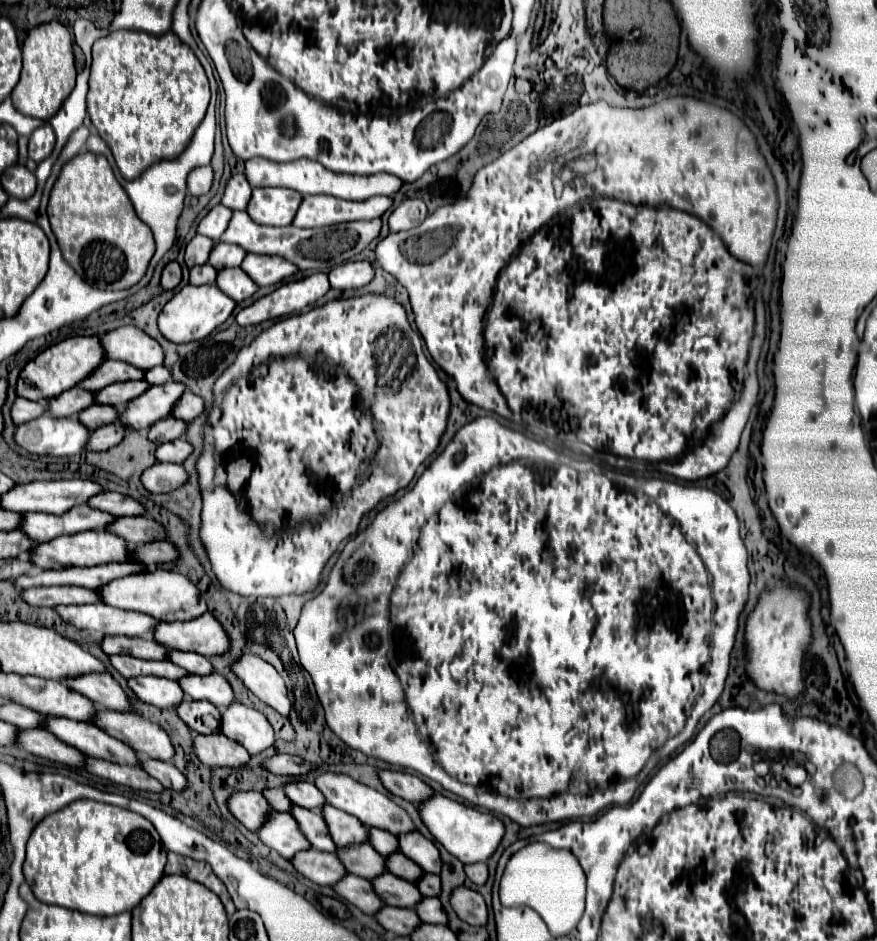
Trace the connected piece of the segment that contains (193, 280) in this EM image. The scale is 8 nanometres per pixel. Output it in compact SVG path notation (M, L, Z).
M202 264L202 266L190 268L190 284L192 286L214 284L214 280L216 280L216 270L210 264Z

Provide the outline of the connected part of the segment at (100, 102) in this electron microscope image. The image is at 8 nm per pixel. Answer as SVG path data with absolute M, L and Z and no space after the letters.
M118 30L96 40L92 50L88 84L88 116L96 126L100 138L108 142L116 166L126 180L138 178L154 162L176 158L188 146L210 102L208 78L202 64L198 62L194 52L172 32L166 32L162 36L150 36L144 32Z

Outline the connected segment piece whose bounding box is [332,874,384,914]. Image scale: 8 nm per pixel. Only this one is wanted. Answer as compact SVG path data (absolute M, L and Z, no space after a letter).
M346 874L340 882L336 882L332 886L332 890L340 898L344 898L346 902L350 902L356 908L360 908L364 914L374 914L376 910L380 910L384 906L382 900L374 894L370 882L360 878L360 876L356 876L356 874Z

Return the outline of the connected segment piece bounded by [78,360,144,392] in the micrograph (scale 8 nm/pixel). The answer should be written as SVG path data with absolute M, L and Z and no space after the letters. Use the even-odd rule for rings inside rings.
M104 360L92 374L88 374L88 378L80 380L78 386L82 390L88 392L96 392L108 384L114 382L122 382L122 380L142 380L144 372L136 370L134 366L126 364L126 362L116 362L116 360Z

